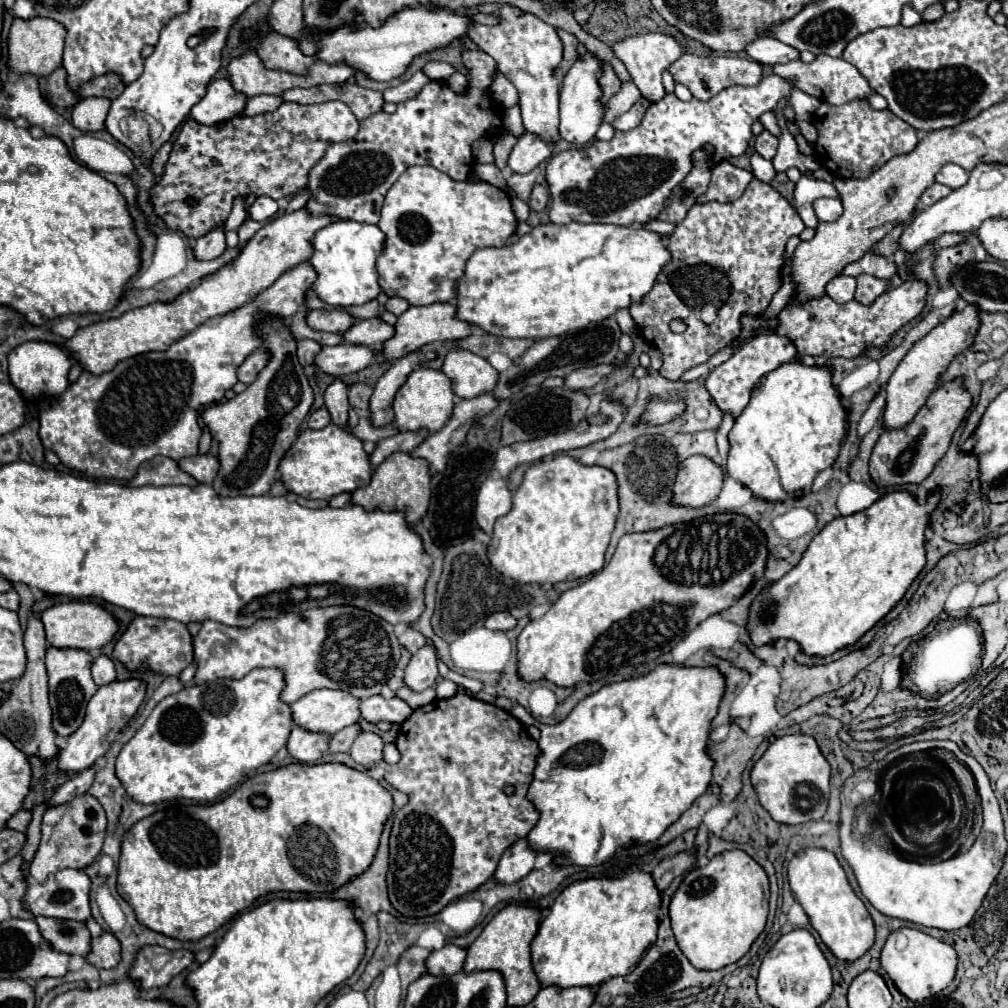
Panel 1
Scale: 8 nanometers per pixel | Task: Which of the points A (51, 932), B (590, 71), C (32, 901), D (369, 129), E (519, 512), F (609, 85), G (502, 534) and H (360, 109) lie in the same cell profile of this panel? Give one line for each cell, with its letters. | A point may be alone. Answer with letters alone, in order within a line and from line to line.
A
B
C
D
E G
F
H

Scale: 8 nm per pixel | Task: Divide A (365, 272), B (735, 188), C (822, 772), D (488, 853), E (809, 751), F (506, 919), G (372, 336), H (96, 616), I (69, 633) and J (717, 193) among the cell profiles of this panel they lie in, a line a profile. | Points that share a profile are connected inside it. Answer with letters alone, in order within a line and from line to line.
A
B J
C E
D
F
G
H I

